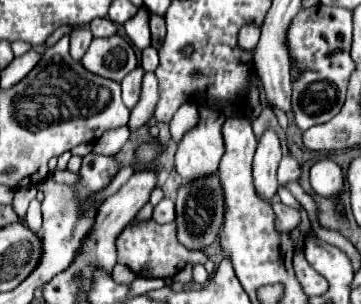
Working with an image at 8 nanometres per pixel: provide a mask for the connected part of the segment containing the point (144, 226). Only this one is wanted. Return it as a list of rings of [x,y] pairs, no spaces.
[[[153,218],[131,222],[117,238],[117,262],[131,268],[137,276],[145,278],[173,278],[187,264],[205,264],[209,260],[205,250],[189,250],[177,240],[177,224],[159,224]]]

